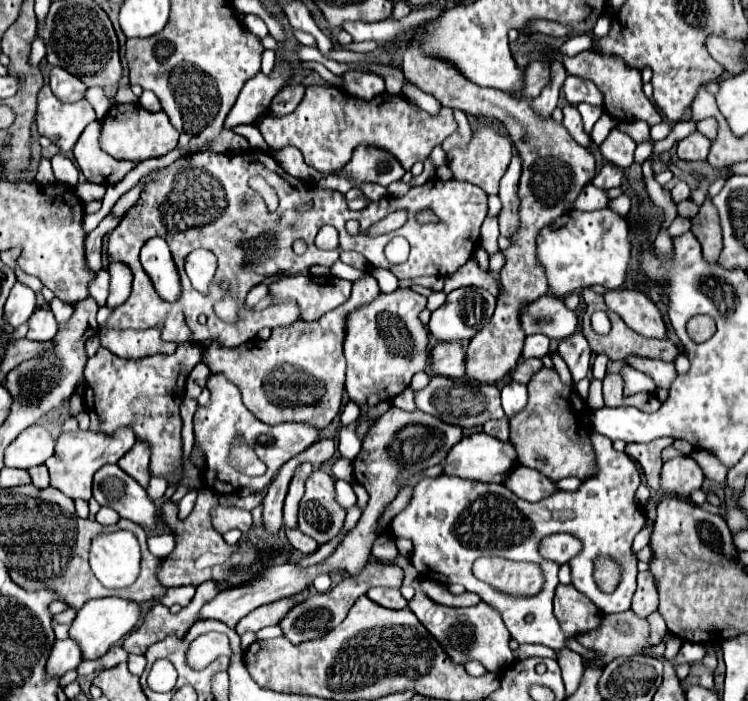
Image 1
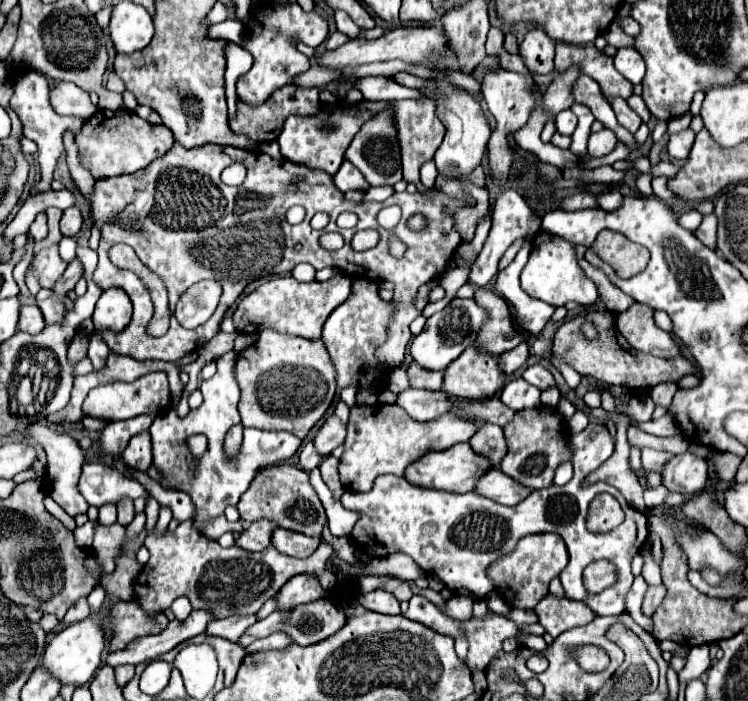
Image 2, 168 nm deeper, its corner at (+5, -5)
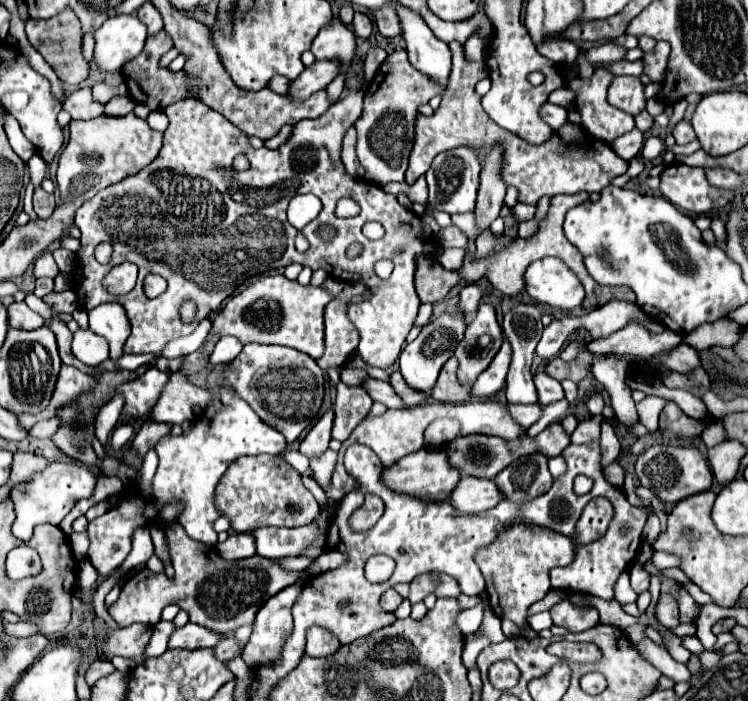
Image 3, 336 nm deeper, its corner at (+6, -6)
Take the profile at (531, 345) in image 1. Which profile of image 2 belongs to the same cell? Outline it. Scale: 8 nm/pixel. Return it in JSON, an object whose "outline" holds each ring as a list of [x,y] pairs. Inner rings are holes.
{"outline":[[[522,341],[518,347],[514,347],[514,349],[510,349],[510,351],[504,351],[504,353],[500,355],[498,365],[502,367],[502,373],[512,375],[512,373],[516,373],[516,371],[526,363],[528,355],[530,355],[530,353],[528,353],[528,343]]]}

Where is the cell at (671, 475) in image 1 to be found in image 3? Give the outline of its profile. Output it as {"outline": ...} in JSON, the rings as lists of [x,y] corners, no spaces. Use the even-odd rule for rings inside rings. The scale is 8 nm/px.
{"outline":[[[673,444],[651,446],[649,450],[645,450],[637,458],[635,476],[637,476],[641,486],[655,492],[659,496],[659,500],[663,500],[663,502],[679,502],[687,496],[705,492],[705,490],[709,490],[709,486],[713,482],[713,476],[711,476],[711,470],[707,466],[705,456],[693,444],[685,444],[685,446],[673,446]]]}

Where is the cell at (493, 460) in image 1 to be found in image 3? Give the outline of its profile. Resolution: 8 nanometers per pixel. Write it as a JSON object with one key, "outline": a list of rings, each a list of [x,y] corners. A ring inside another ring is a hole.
{"outline":[[[421,448],[419,452],[413,452],[409,456],[401,458],[391,468],[385,468],[383,470],[383,482],[391,490],[405,492],[405,494],[413,494],[417,498],[431,500],[431,502],[447,500],[459,480],[461,480],[461,472],[457,472],[457,468],[449,466],[447,452],[445,450],[425,450],[425,448]]]}

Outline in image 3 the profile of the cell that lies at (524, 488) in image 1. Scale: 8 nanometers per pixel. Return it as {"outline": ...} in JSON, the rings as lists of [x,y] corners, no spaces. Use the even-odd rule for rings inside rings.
{"outline":[[[465,476],[449,496],[449,500],[459,508],[463,514],[479,514],[483,510],[489,510],[497,506],[503,500],[501,490],[497,484],[489,478],[477,478],[477,476]]]}

